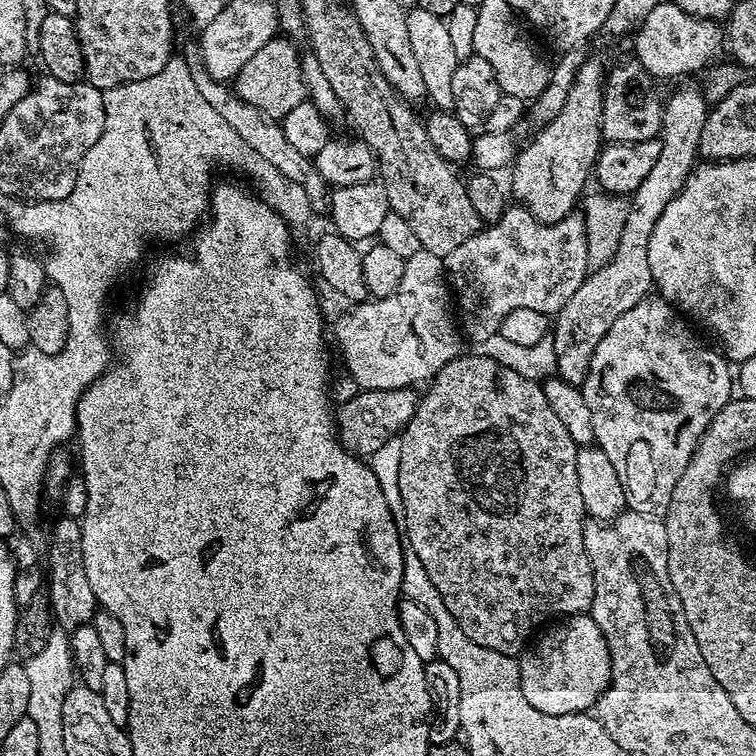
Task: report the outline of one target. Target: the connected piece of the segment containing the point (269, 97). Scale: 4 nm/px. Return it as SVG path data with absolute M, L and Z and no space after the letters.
M288 38L266 42L266 46L262 46L262 50L258 50L258 54L254 54L254 58L242 66L234 81L234 91L240 99L277 122L283 121L284 116L294 110L294 106L308 100L308 84L300 65L302 56L296 53L291 43L295 44Z

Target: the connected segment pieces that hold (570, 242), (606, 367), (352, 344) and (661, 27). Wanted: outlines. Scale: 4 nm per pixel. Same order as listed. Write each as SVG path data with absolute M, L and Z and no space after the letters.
M516 206L516 310L538 310L549 314L560 312L562 306L570 302L574 290L582 286L589 271L587 230L583 215L573 214L553 224L544 224L534 219L527 208Z
M652 299L630 306L630 310L606 330L606 338L598 342L598 350L594 350L594 358L590 358L582 391L594 422L595 447L601 448L614 470L618 470L627 507L643 516L662 518L668 513L674 486L678 486L704 432L718 410L733 399L734 372L717 349L716 353L696 337L697 329L667 300Z
M420 249L417 254L412 254L408 260L405 260L402 282L399 283L399 290L395 291L394 294L373 300L359 301L358 303L351 305L349 308L351 309L337 320L334 326L334 334L342 352L344 362L353 380L358 384L356 386L361 391L368 391L370 389L406 388L419 385L418 382L422 382L421 384L427 383L428 381L431 381L433 376L436 376L438 370L440 370L442 366L446 366L446 364L452 361L454 357L461 355L462 348L460 348L460 346L464 338L456 317L454 296L451 291L450 282L447 278L446 264L443 257L431 254L430 251Z
M662 2L646 14L646 18L635 29L635 60L653 78L659 76L688 76L691 72L703 73L722 52L726 36L721 25L715 20L700 20L697 16L686 14L674 2Z

